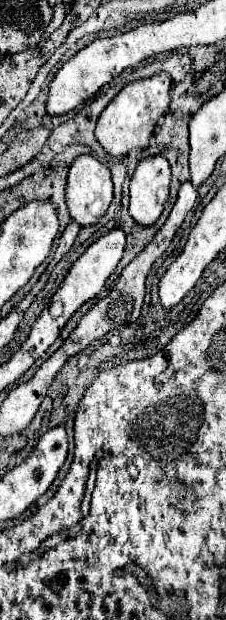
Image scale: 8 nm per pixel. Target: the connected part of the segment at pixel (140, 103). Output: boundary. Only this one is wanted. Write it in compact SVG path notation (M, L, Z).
M158 72L152 78L146 80L136 80L126 84L114 100L102 110L98 124L96 124L96 138L100 146L110 154L110 156L128 156L132 150L144 150L148 148L148 140L156 128L156 122L160 116L166 114L168 104L170 104L170 86L172 78L166 72Z

